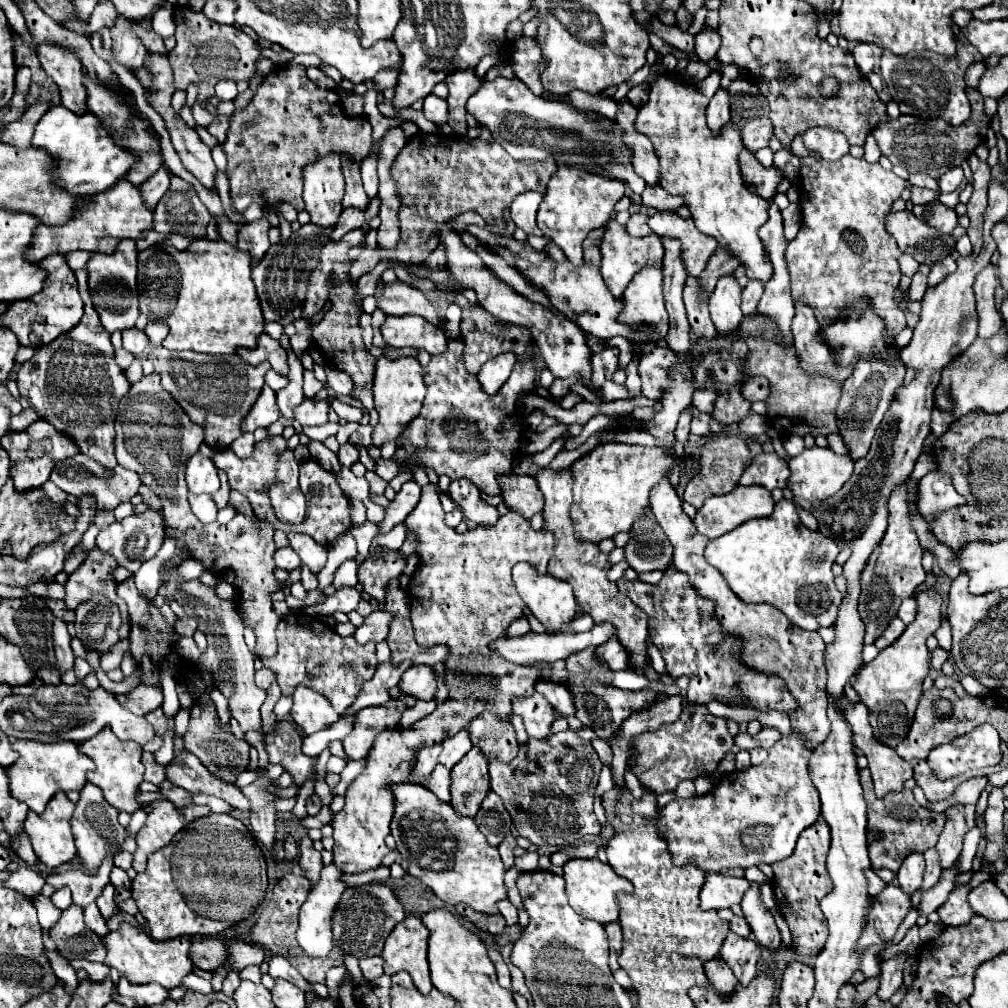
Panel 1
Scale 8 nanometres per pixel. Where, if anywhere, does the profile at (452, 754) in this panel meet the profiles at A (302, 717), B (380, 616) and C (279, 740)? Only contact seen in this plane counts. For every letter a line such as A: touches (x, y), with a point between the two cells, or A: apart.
A: apart
B: apart
C: apart

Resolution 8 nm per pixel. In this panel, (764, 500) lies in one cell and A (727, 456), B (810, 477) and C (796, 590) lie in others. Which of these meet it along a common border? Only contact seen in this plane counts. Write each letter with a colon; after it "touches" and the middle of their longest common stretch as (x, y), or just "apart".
A: touches (717, 495)
B: apart
C: touches (745, 522)

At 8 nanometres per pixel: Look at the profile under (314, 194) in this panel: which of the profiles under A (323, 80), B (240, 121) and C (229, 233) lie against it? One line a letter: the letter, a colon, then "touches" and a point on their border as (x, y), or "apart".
A: apart
B: touches (303, 173)
C: apart

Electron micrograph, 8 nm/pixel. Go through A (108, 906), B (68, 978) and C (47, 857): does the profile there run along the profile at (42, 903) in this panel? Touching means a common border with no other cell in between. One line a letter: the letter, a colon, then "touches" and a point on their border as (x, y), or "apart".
A: apart
B: touches (50, 948)
C: apart

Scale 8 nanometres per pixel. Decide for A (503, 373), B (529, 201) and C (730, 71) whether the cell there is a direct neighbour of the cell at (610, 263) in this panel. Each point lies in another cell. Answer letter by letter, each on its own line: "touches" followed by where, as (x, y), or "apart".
A: apart
B: apart
C: apart

